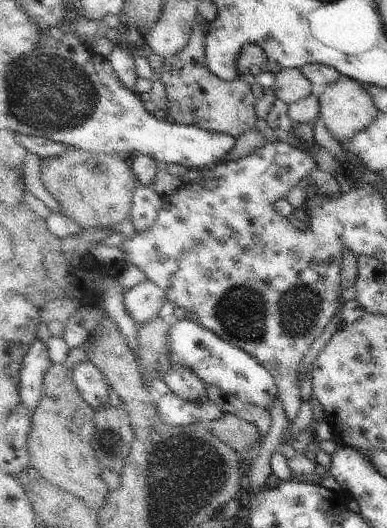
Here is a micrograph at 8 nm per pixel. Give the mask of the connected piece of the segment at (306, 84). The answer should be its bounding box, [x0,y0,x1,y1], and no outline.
[273,68,319,105]

